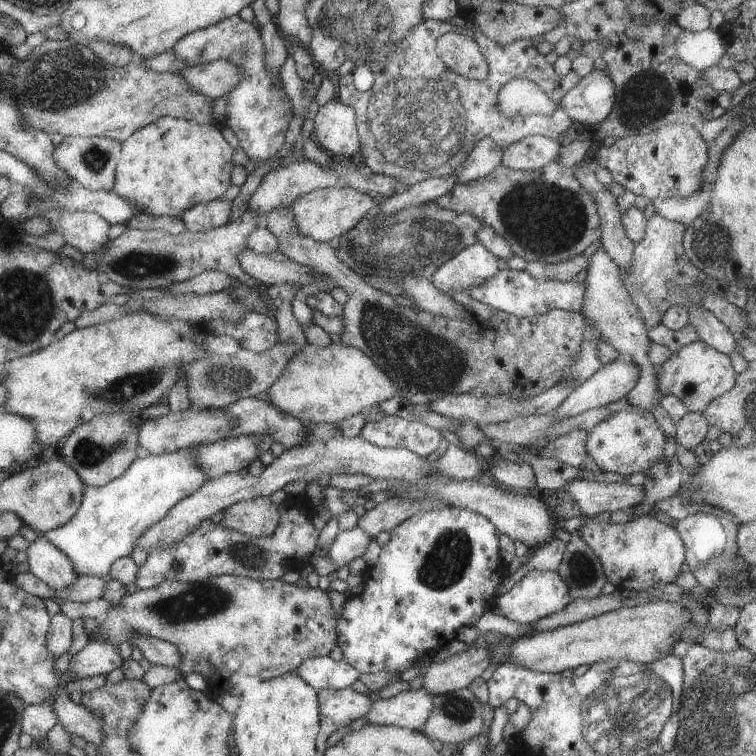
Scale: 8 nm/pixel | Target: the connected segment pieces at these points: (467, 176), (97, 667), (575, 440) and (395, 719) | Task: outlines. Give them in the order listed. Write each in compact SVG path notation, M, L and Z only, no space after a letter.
M483 137L481 141L470 150L459 169L456 184L485 177L496 166L501 164L502 147L489 137Z
M91 639L81 650L71 657L68 670L77 674L78 678L106 675L122 665L119 651L115 645L101 639Z
M571 429L568 434L559 435L555 439L549 439L546 446L540 448L538 456L544 459L555 459L560 463L580 468L586 453L587 431Z
M407 688L394 696L372 702L364 716L371 725L393 725L419 731L429 716L432 698L433 695L426 690Z

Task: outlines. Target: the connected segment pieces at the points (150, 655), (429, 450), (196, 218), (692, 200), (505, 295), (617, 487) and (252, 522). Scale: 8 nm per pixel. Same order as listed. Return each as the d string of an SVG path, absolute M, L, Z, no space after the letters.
M137 633L132 638L131 646L139 649L142 658L149 661L151 665L179 668L180 654L178 648L171 643Z
M387 415L379 422L367 422L359 437L364 441L388 449L405 449L421 458L429 459L443 447L437 429L421 423Z
M209 201L187 209L180 219L187 231L200 233L227 224L230 212L231 201Z
M699 189L693 196L685 198L669 197L654 199L654 212L667 220L677 221L688 225L693 219L699 217L708 208L710 203L710 190Z
M515 269L500 270L494 277L483 284L466 289L467 294L479 302L492 306L497 311L503 311L516 317L530 317L542 315L551 309L581 312L584 283L571 281L536 280L525 271Z
M574 478L567 485L569 499L574 500L585 518L601 511L641 509L641 485L625 483L608 483L587 481Z
M258 496L224 508L219 524L244 535L266 537L277 528L279 518L278 505L266 496Z

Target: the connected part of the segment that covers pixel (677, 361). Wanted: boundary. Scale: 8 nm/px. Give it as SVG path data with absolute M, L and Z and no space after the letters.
M699 340L690 342L671 354L657 367L654 377L661 397L672 395L692 413L701 413L714 398L726 393L736 379L729 357Z

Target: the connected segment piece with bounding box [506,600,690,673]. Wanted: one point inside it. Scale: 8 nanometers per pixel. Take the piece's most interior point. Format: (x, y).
(644, 633)

